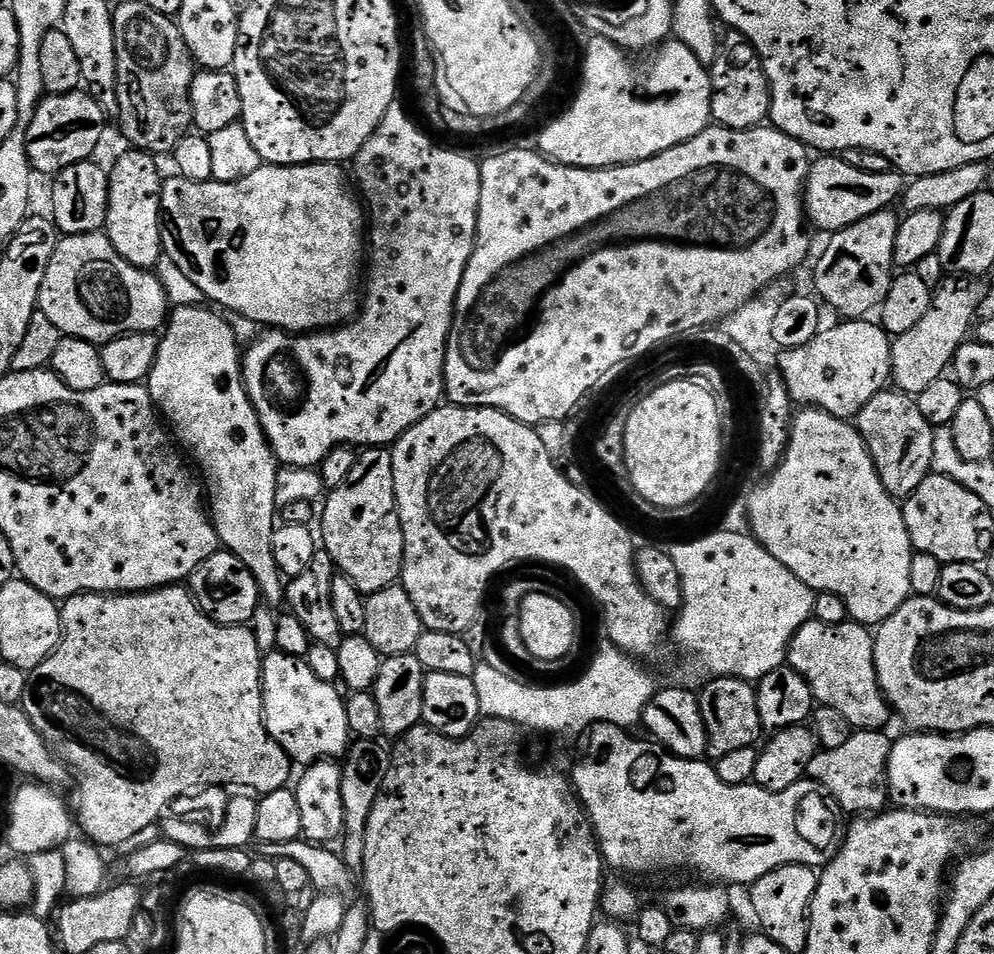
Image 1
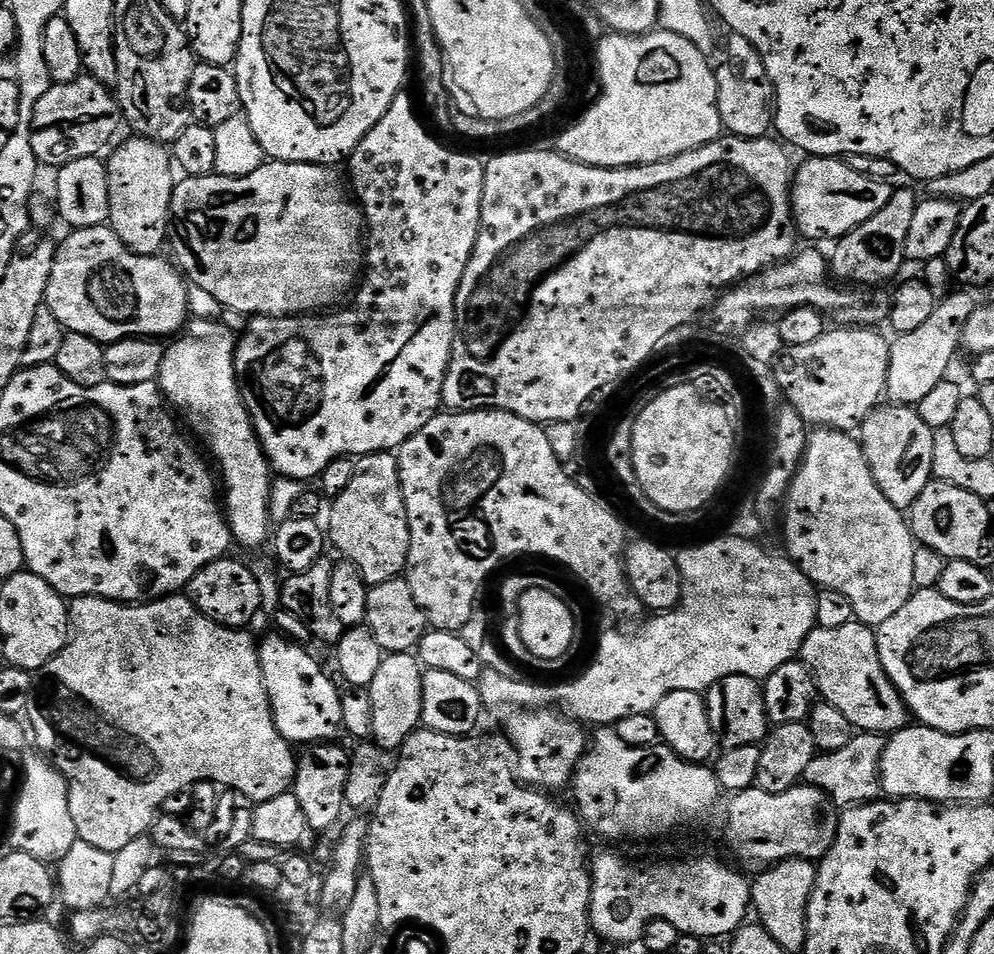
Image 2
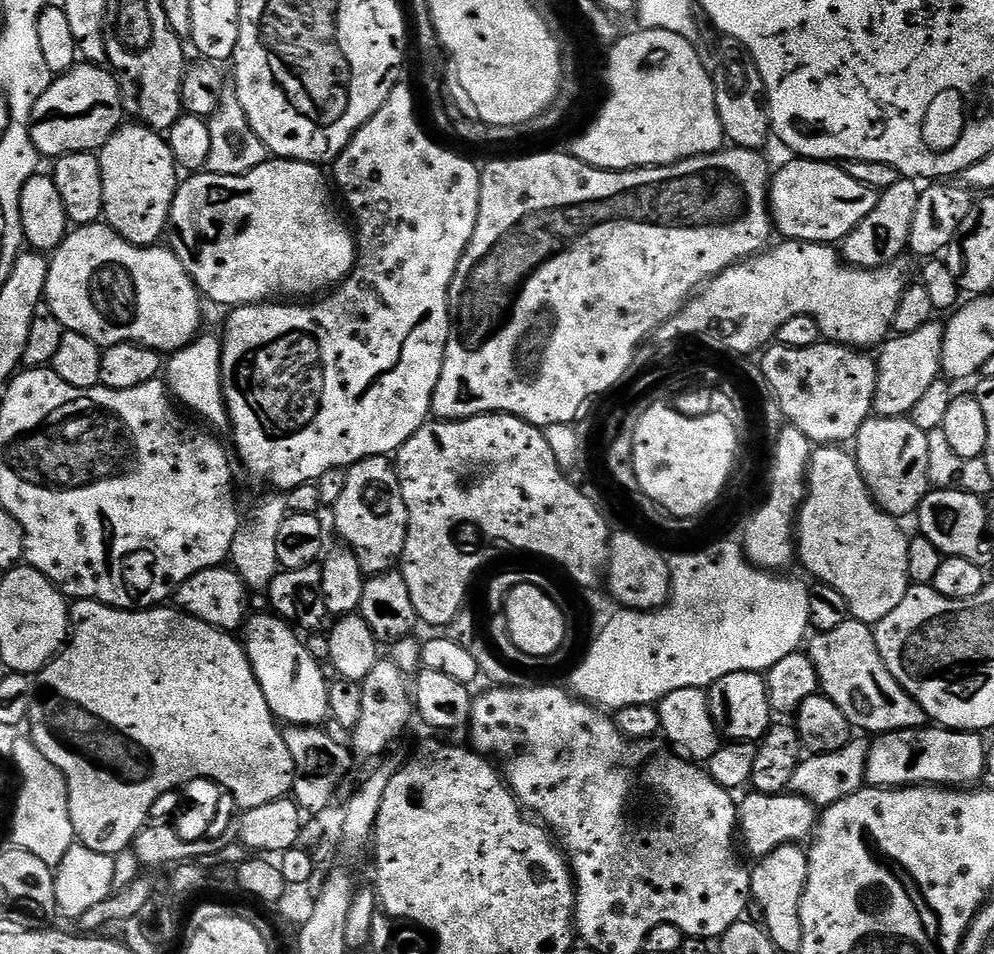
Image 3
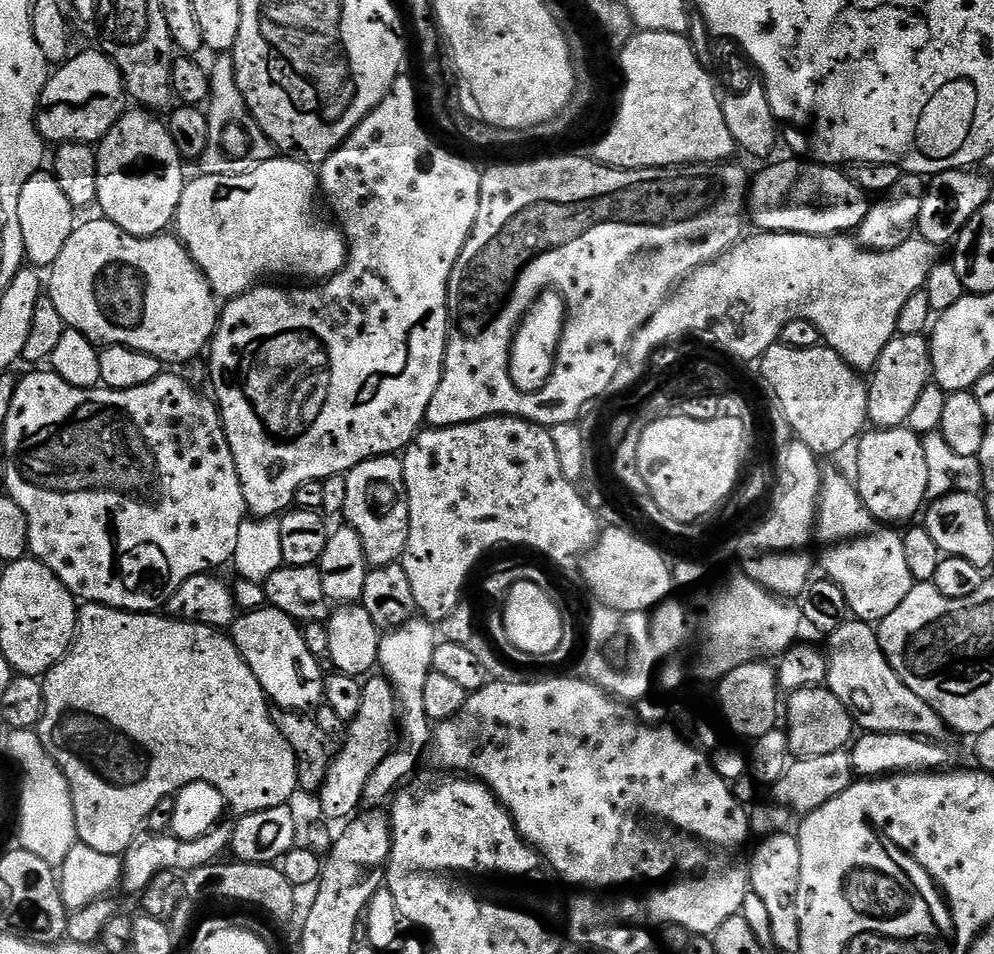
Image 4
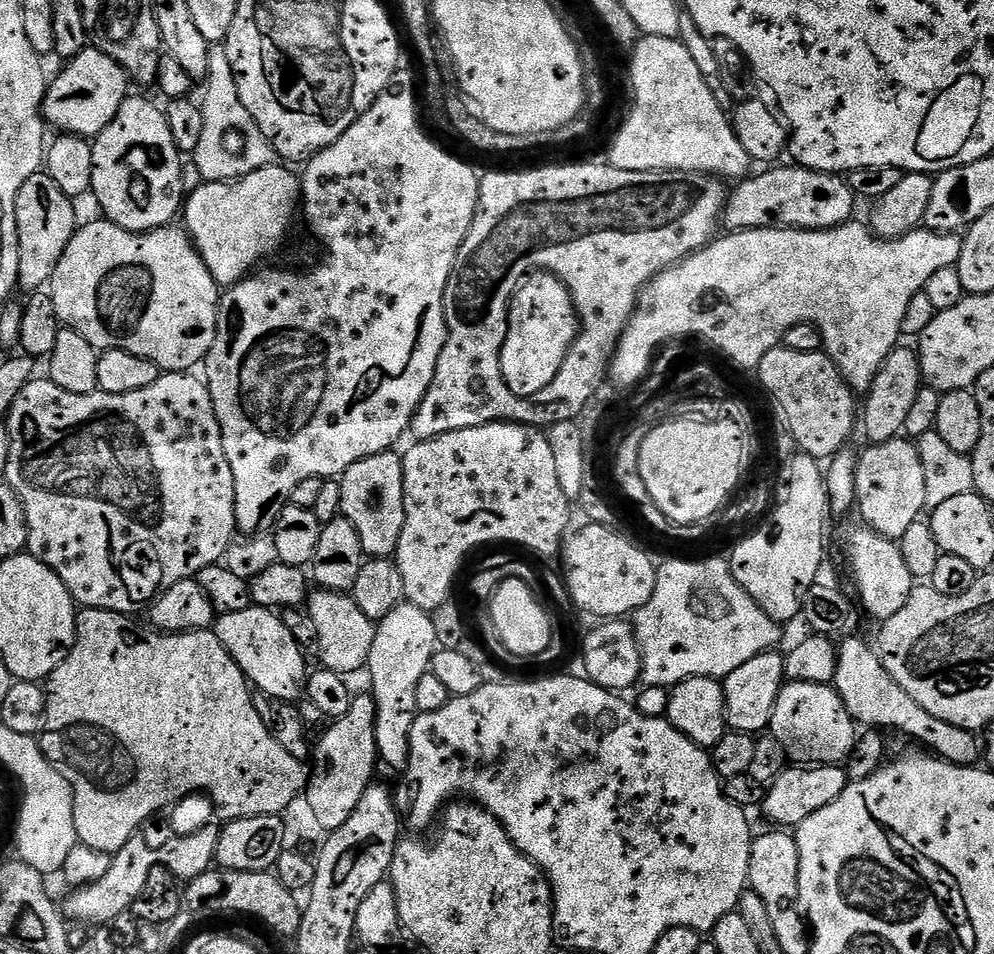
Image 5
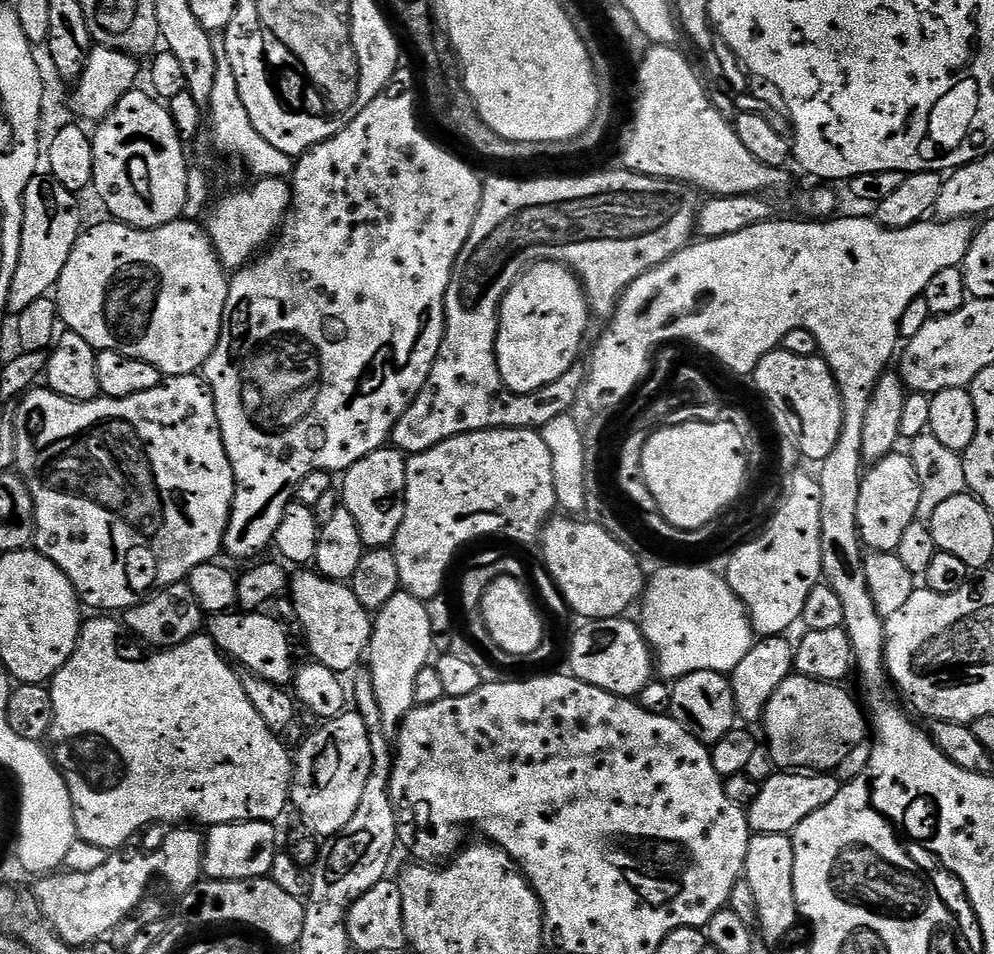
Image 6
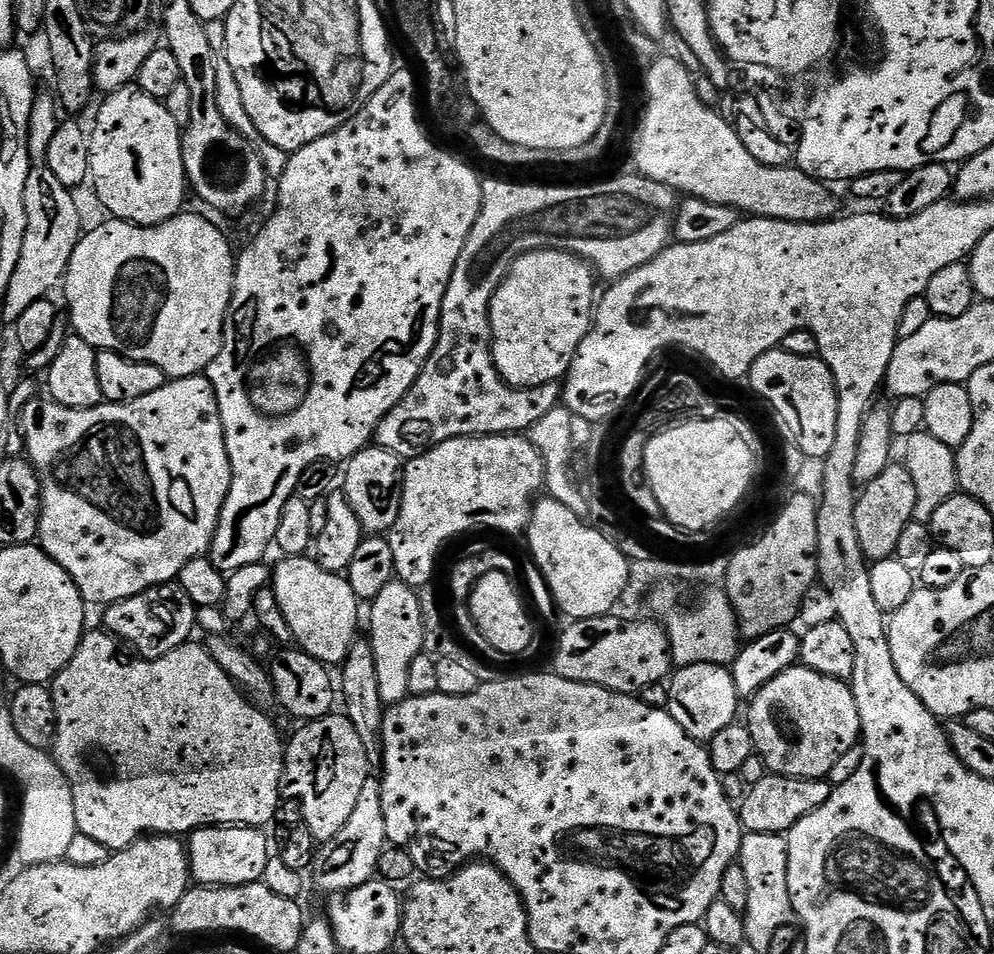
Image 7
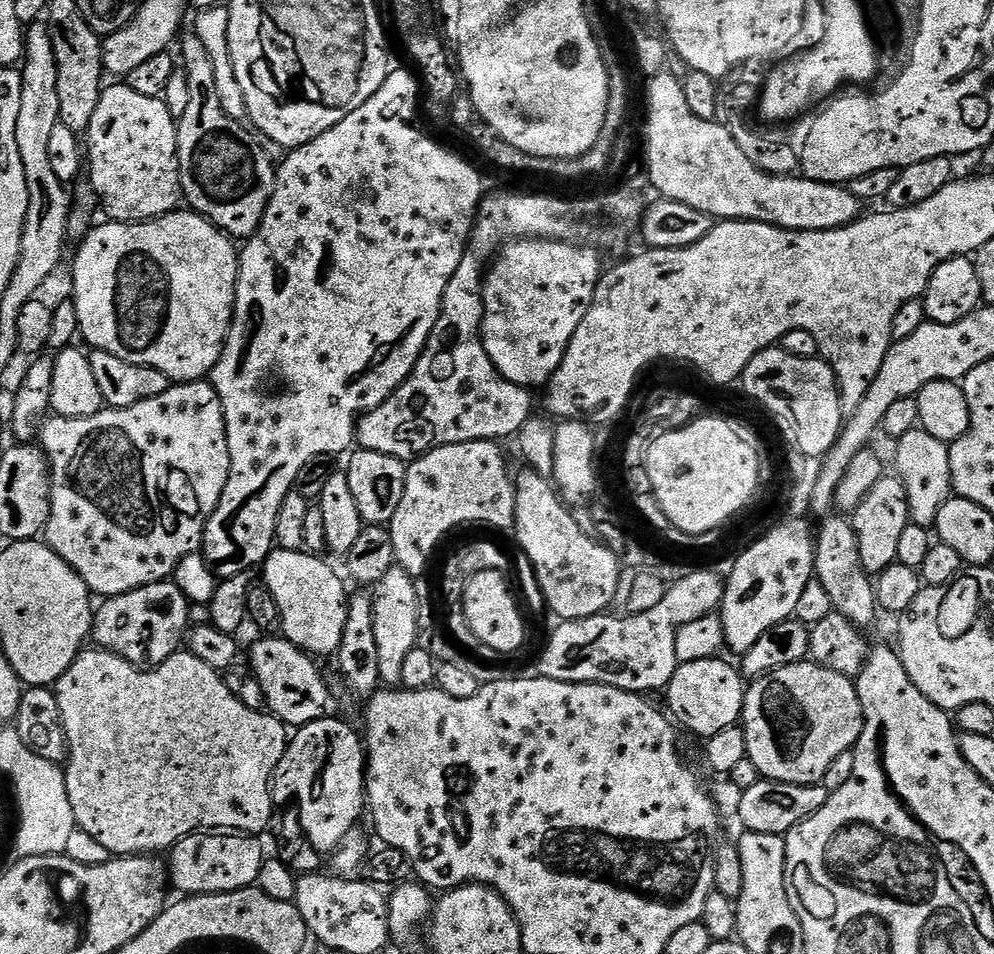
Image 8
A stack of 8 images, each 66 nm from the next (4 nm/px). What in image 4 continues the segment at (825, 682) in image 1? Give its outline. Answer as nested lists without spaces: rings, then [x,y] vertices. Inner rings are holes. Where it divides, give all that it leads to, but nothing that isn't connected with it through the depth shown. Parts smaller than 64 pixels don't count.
[[[851,619],[846,626],[842,626],[842,630],[831,633],[827,637],[826,655],[828,657],[828,683],[826,685],[828,691],[834,694],[834,698],[838,698],[838,702],[842,702],[842,706],[846,706],[846,710],[852,716],[852,723],[857,729],[864,732],[881,732],[882,734],[906,734],[907,736],[919,736],[921,740],[929,742],[944,742],[947,736],[950,736],[948,724],[941,718],[937,712],[932,709],[926,702],[922,702],[922,698],[918,698],[918,694],[914,694],[914,690],[910,690],[906,686],[906,682],[902,682],[902,678],[898,678],[898,674],[894,674],[894,670],[890,666],[890,662],[884,657],[884,651],[880,648],[880,638],[877,629],[870,624],[863,624],[861,620]]]

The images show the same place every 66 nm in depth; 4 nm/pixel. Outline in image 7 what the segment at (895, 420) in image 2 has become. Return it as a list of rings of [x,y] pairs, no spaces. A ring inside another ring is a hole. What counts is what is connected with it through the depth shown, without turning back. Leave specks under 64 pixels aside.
[[[903,463],[889,464],[874,482],[863,485],[856,498],[854,526],[858,530],[858,542],[869,561],[890,560],[895,557],[898,537],[908,524],[913,523],[916,515],[916,491],[914,478],[910,478]]]

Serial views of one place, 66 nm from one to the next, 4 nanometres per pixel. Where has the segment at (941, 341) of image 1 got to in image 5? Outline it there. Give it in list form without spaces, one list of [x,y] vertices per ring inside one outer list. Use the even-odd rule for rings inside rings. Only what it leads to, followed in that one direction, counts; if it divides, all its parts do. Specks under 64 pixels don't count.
[[[897,346],[880,363],[878,374],[862,400],[862,432],[864,428],[872,444],[885,444],[897,439],[903,433],[906,418],[914,406],[914,398],[918,398],[918,390],[922,386],[917,349],[904,347]]]

